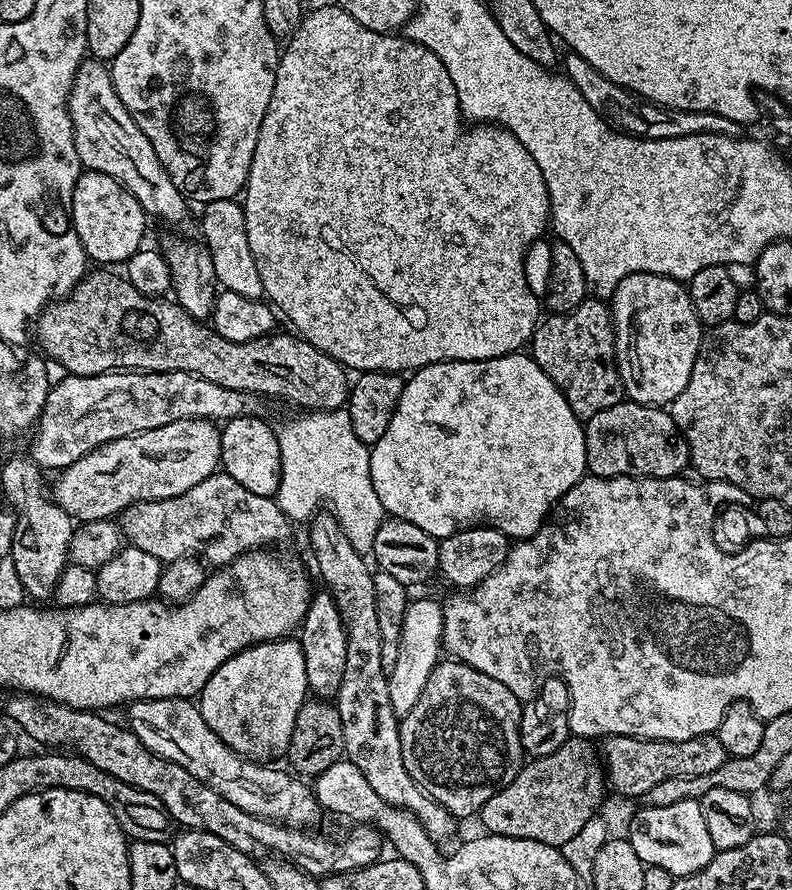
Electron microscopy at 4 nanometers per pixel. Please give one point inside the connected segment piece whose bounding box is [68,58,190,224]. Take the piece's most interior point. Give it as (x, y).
(108, 140)

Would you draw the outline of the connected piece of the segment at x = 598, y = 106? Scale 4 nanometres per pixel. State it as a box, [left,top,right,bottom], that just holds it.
[562,51,742,140]

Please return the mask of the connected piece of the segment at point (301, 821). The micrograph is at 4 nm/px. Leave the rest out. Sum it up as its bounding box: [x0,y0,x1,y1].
[126,699,322,828]

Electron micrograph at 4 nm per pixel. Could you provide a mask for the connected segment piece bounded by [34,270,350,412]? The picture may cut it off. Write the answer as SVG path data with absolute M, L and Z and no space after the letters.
M89 271L79 280L69 296L49 304L34 324L43 355L60 362L71 375L97 376L121 370L190 372L226 386L226 390L289 400L300 410L332 412L347 405L349 373L309 340L296 334L273 334L250 342L230 342L171 299L140 293L119 271L96 271L100 272Z

